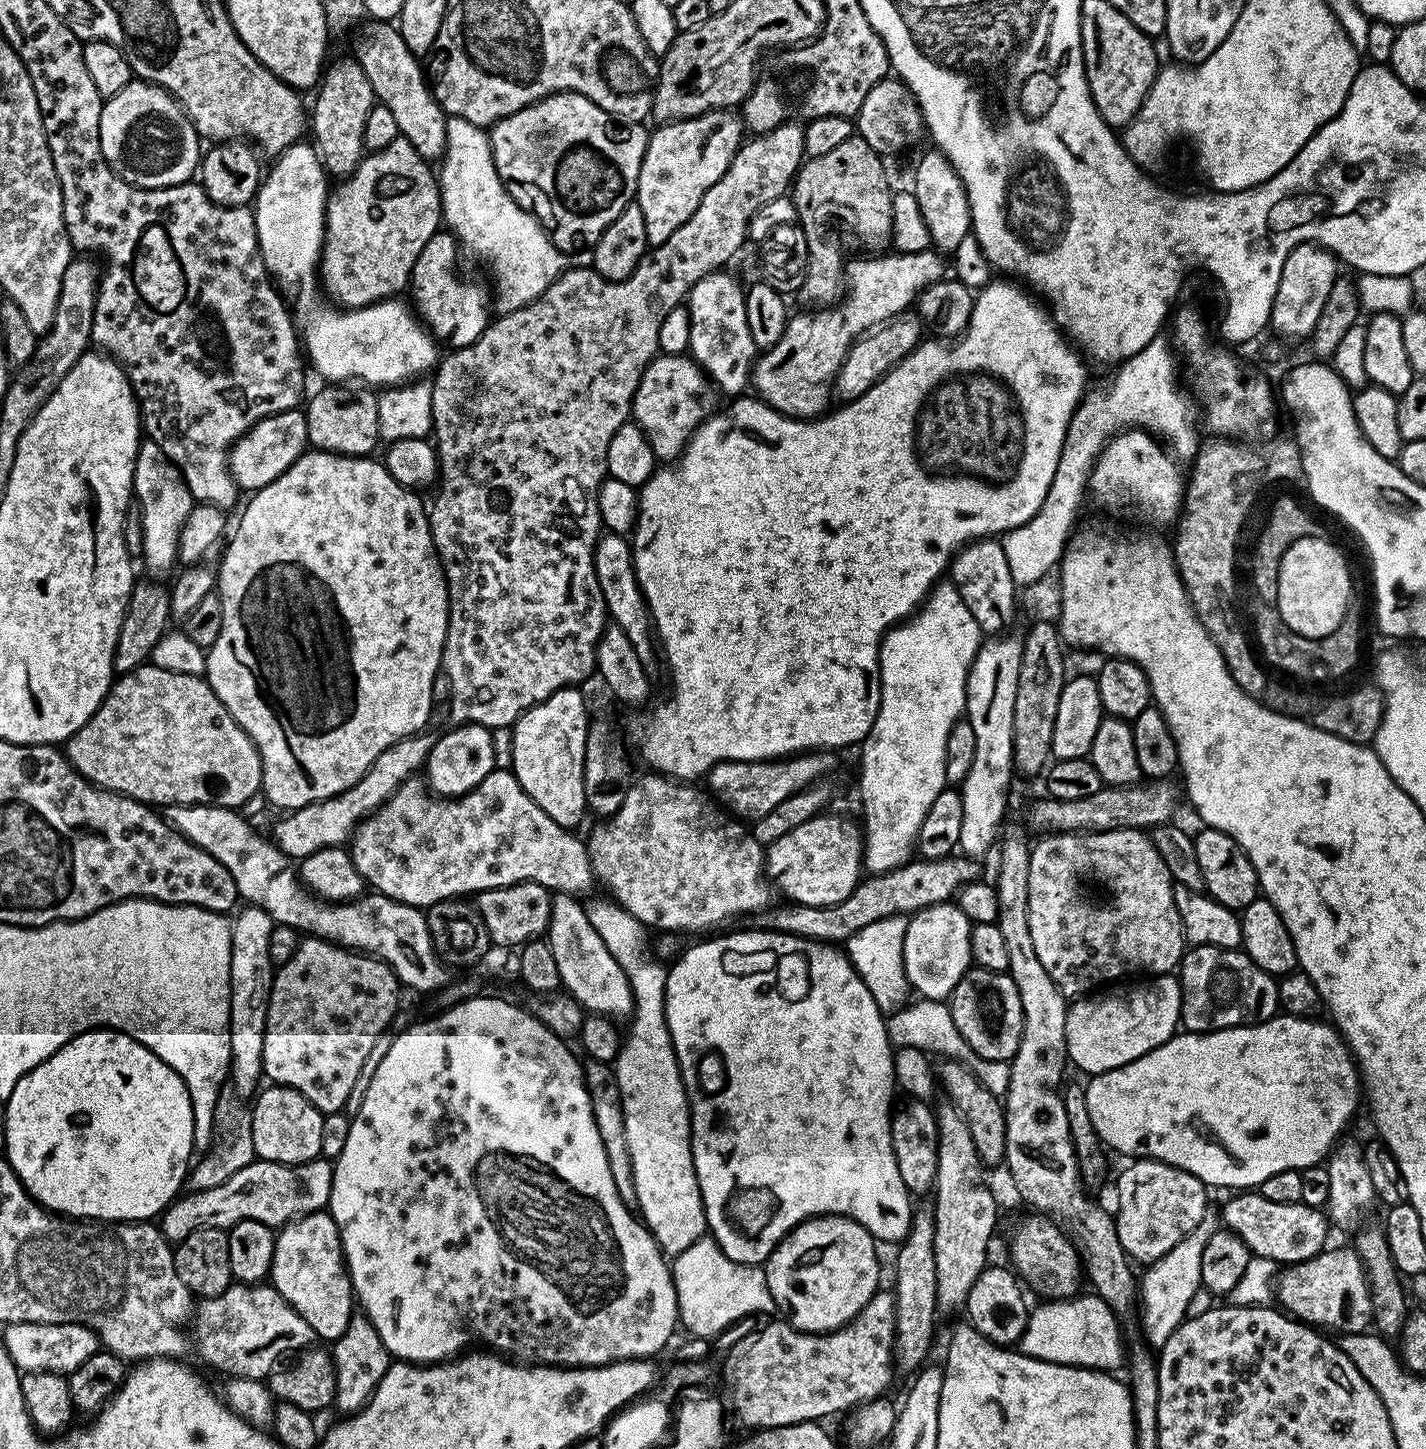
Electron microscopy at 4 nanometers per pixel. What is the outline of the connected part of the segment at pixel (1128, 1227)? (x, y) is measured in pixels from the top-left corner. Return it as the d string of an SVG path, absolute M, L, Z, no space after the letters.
M1136 1158L1129 1164L1132 1165L1122 1169L1120 1177L1116 1180L1117 1209L1115 1208L1114 1219L1118 1230L1118 1242L1122 1242L1124 1252L1133 1261L1141 1260L1141 1265L1147 1266L1162 1258L1162 1254L1170 1254L1170 1250L1174 1250L1174 1246L1178 1246L1178 1242L1182 1242L1182 1238L1186 1238L1186 1234L1190 1234L1190 1230L1194 1230L1194 1226L1202 1222L1210 1206L1209 1189L1201 1180L1194 1178L1194 1174L1161 1160Z

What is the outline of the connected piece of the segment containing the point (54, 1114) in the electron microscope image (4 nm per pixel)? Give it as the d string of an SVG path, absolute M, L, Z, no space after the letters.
M93 1028L91 1032L78 1034L66 1046L62 1046L50 1058L46 1058L34 1070L30 1070L14 1086L14 1094L3 1105L6 1114L6 1138L2 1141L8 1165L18 1174L24 1189L48 1211L57 1216L67 1216L77 1220L93 1222L148 1222L159 1217L164 1209L181 1195L189 1175L188 1159L194 1156L194 1110L186 1082L158 1054L142 1046L124 1032L111 1028Z

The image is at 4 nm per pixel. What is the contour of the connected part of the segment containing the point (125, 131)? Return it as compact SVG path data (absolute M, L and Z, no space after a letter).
M133 78L126 87L118 90L118 94L104 100L104 109L100 115L100 153L126 183L139 188L164 188L189 183L202 159L200 144L202 138L183 106L166 89L156 84Z

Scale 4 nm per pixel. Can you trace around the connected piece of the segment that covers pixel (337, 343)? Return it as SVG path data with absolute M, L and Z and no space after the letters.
M307 143L292 144L271 161L272 169L269 172L267 169L254 197L256 237L264 264L268 267L268 275L286 297L294 313L294 323L302 337L303 351L310 364L312 359L317 374L328 379L325 381L363 382L368 386L399 386L415 381L423 377L420 376L423 372L431 373L438 363L437 341L433 333L418 319L417 313L407 303L404 305L400 298L382 300L379 304L371 304L365 308L345 310L329 303L318 283L318 269L324 250L324 205L328 202L330 180L315 147Z

